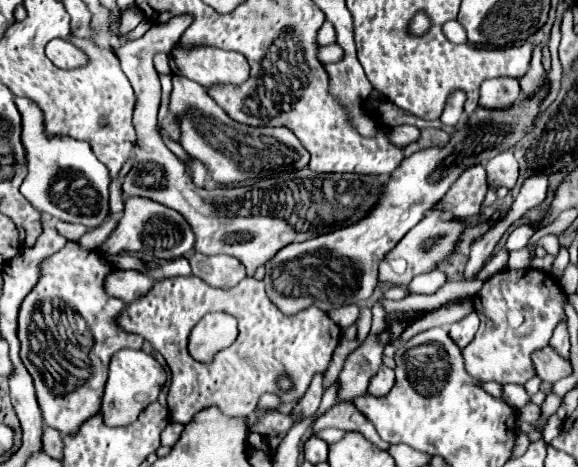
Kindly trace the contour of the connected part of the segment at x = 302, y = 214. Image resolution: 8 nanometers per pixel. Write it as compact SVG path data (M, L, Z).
M174 16L168 24L152 24L150 30L132 42L124 42L116 52L122 72L128 76L136 92L134 128L138 142L134 148L134 166L124 178L124 196L144 196L180 212L196 236L194 252L214 256L236 256L254 276L256 268L266 264L280 248L292 242L304 242L336 228L348 226L360 220L380 196L382 176L358 176L358 174L316 174L308 168L292 174L280 174L256 182L256 186L232 186L232 188L200 188L192 182L182 160L178 160L160 140L156 132L156 116L160 108L160 80L152 66L152 56L158 52L170 52L176 40L184 34L184 28L192 24L192 16Z

